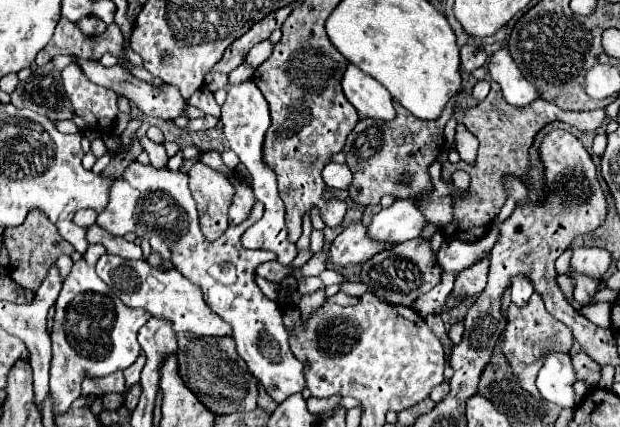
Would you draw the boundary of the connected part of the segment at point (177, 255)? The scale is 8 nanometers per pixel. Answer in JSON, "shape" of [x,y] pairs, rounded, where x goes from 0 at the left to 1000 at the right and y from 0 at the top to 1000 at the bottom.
{"shape":[[[213,377],[203,391],[203,400],[197,405],[197,415],[190,415],[181,429],[181,438],[174,447],[174,480],[158,499],[155,522],[165,536],[171,536],[171,541],[177,541],[181,550],[190,550],[190,555],[200,555],[210,541],[226,560],[239,560],[242,574],[245,574],[245,588],[252,588],[265,611],[274,611],[300,653],[306,653],[313,667],[319,667],[326,677],[326,691],[329,691],[335,719],[352,742],[358,742],[365,756],[374,761],[374,789],[381,799],[384,831],[400,850],[410,883],[423,892],[423,902],[439,925],[439,934],[445,944],[455,944],[471,920],[484,920],[490,911],[490,878],[487,878],[490,859],[481,841],[474,841],[474,827],[468,822],[465,775],[455,756],[455,728],[452,728],[448,710],[435,705],[410,658],[413,625],[429,616],[429,611],[444,609],[445,597],[437,588],[403,588],[403,583],[394,583],[390,569],[387,569],[390,546],[406,522],[413,522],[423,504],[426,504],[426,480],[419,471],[413,471],[403,504],[387,527],[371,532],[355,560],[335,564],[323,541],[316,471],[310,466],[310,452],[303,443],[303,410],[294,405],[294,400],[277,400],[271,391],[252,396],[242,382],[232,386],[226,377]]]}

